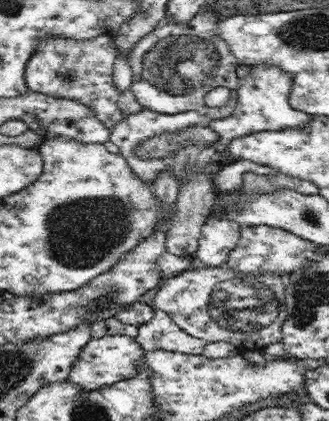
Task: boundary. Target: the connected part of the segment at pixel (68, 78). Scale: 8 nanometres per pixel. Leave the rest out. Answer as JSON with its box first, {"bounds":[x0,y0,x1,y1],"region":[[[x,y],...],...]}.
{"bounds":[26,33,124,130],"region":[[[105,33],[87,40],[61,36],[45,38],[38,42],[35,54],[27,62],[26,89],[47,97],[75,99],[89,107],[101,123],[111,130],[124,116],[118,106],[122,93],[113,81],[116,58],[117,45],[113,37]]]}

